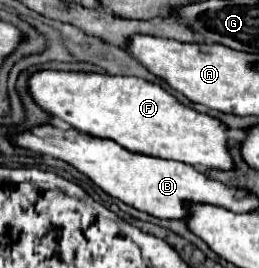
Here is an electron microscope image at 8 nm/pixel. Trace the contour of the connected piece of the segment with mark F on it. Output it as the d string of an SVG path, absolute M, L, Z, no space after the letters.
M43 69L29 75L31 99L49 115L63 119L73 129L113 139L121 147L151 157L183 161L201 169L231 169L233 159L227 151L225 127L209 115L203 115L161 89L139 77L85 73L85 71L53 71Z

